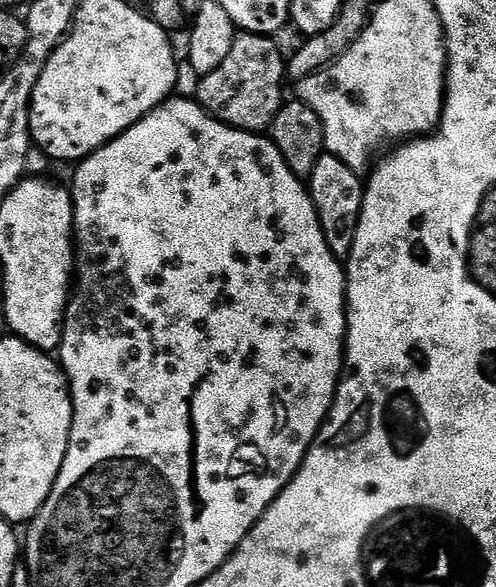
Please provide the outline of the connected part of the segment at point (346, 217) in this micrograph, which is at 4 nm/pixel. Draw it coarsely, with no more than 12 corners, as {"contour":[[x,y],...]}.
{"contour":[[318,158],[306,187],[326,246],[347,261],[366,184],[342,158]]}

